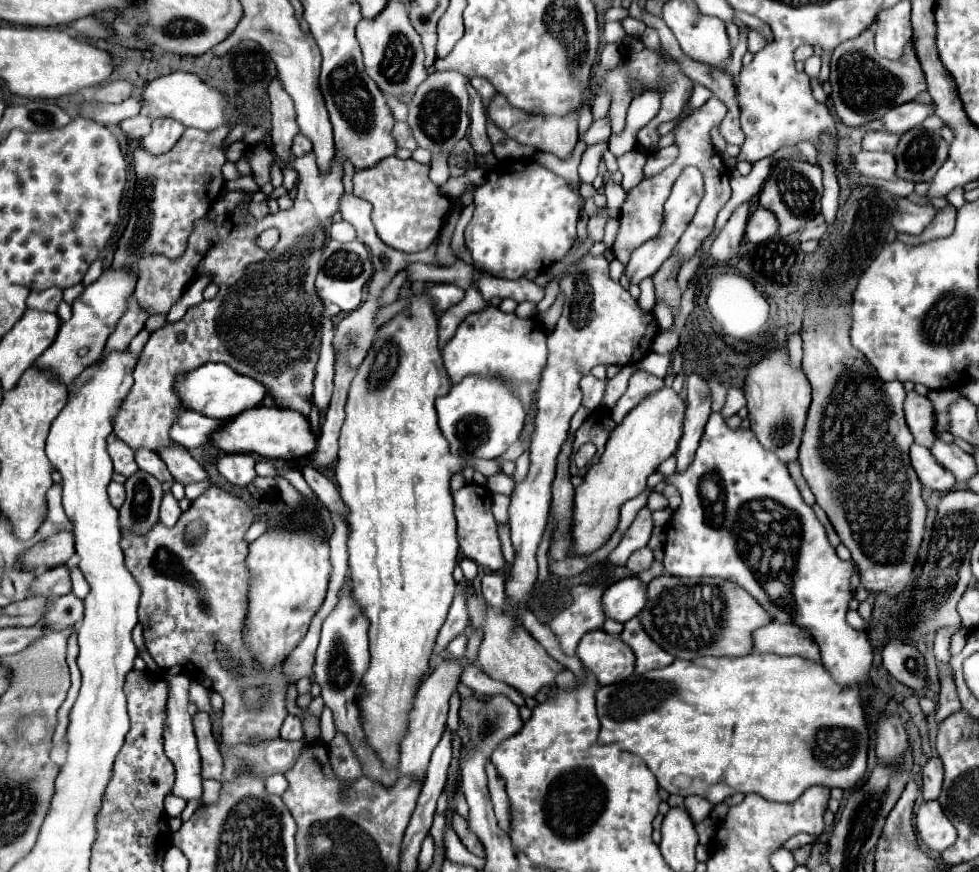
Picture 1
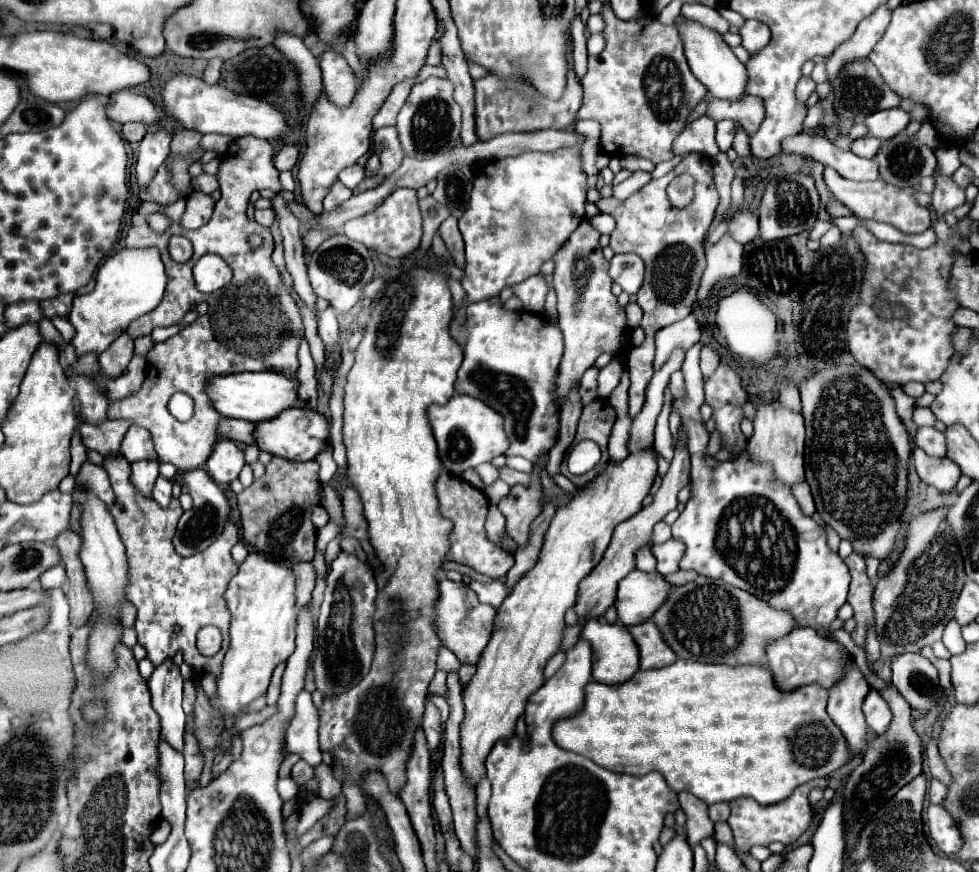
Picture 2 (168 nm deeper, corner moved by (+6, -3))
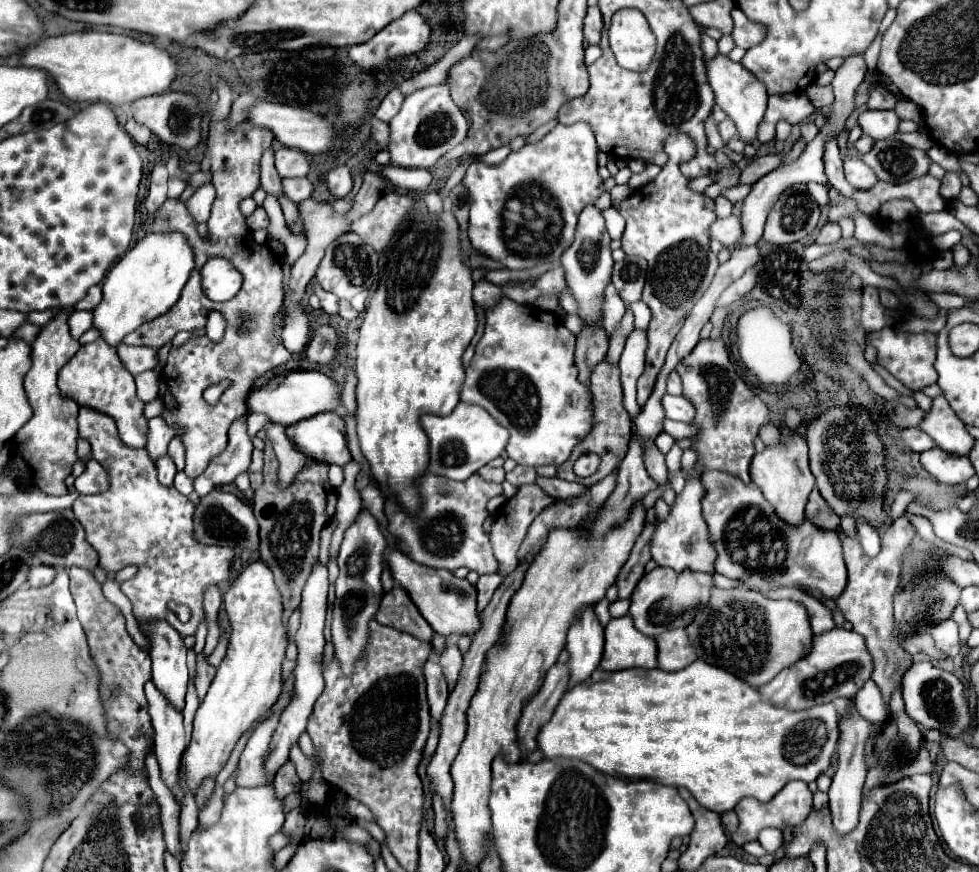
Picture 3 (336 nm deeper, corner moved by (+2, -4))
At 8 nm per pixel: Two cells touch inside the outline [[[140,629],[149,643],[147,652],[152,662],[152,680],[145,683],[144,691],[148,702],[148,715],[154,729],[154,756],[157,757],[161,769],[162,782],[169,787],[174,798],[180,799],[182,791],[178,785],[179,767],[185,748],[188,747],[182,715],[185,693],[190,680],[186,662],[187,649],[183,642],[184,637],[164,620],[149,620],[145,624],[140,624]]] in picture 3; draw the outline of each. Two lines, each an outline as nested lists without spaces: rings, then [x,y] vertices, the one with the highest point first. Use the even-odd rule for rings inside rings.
[[[161,619],[149,620],[145,624],[140,624],[140,629],[149,643],[147,652],[152,662],[152,683],[155,683],[157,690],[165,695],[170,704],[173,704],[177,710],[183,710],[185,693],[190,680],[184,637],[181,637],[181,634],[172,625]]]
[[[152,680],[145,683],[144,691],[148,702],[148,715],[150,715],[154,729],[154,756],[157,757],[158,766],[161,769],[162,782],[164,782],[166,787],[169,787],[174,798],[180,799],[182,791],[178,785],[179,767],[182,763],[185,748],[188,747],[188,741],[185,735],[186,732],[183,728],[182,710],[177,710],[173,704],[170,704],[169,700],[165,698],[165,695],[157,690],[157,687],[155,686],[155,683],[152,683]]]

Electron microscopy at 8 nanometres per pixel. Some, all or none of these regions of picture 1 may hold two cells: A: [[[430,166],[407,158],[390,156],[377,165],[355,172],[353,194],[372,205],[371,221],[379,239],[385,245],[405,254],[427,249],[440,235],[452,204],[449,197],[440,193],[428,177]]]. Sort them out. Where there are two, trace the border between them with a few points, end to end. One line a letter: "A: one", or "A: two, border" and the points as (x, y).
A: one

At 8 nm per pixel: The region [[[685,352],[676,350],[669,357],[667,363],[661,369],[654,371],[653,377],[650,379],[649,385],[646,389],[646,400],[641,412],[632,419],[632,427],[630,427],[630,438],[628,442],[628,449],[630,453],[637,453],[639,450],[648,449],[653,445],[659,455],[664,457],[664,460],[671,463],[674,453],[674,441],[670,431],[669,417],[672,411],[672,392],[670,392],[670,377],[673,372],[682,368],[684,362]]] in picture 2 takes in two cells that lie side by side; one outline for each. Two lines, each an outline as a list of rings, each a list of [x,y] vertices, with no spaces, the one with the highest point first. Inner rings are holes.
[[[678,349],[661,369],[654,371],[653,377],[647,385],[645,405],[641,412],[632,419],[628,442],[630,453],[637,453],[639,450],[648,449],[653,445],[655,422],[664,405],[663,393],[669,385],[671,374],[682,368],[684,357],[685,352]]]
[[[667,385],[663,393],[663,407],[659,416],[657,416],[656,426],[654,428],[653,448],[656,449],[659,455],[664,457],[664,460],[671,463],[674,453],[674,441],[670,431],[669,417],[672,411],[672,400],[674,400],[670,386]]]

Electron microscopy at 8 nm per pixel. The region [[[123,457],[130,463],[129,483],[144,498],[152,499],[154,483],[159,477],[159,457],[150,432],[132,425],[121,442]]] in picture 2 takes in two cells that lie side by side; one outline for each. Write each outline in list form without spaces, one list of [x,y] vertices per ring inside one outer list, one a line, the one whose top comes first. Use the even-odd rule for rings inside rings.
[[[136,425],[127,429],[121,442],[121,452],[130,464],[140,461],[159,461],[150,432]]]
[[[140,461],[130,464],[129,483],[144,498],[152,499],[154,483],[159,477],[158,461]]]

